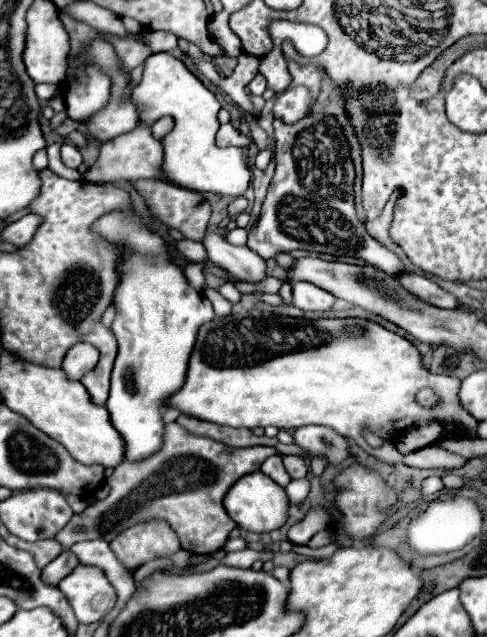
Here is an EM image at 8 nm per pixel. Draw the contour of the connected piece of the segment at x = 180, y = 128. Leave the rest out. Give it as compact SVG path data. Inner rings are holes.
M168 53L150 55L144 65L142 81L134 87L134 101L140 111L140 120L141 114L148 114L148 105L152 101L152 111L162 111L162 115L170 115L176 121L174 129L162 139L162 167L168 181L200 193L220 193L228 197L240 197L246 193L252 175L248 167L248 149L214 145L220 127L216 115L222 105L182 61Z

